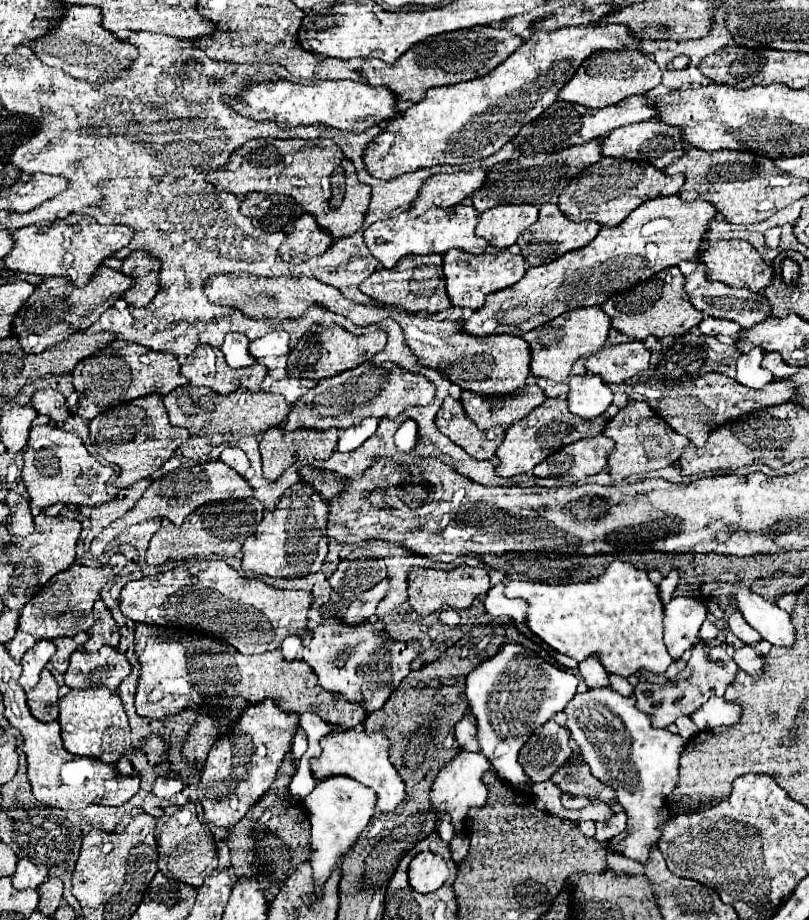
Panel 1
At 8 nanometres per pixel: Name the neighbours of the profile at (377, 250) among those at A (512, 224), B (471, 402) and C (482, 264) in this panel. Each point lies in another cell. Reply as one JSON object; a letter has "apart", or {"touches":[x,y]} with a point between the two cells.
{"A":{"touches":[480,236]},"B":"apart","C":{"touches":[466,252]}}

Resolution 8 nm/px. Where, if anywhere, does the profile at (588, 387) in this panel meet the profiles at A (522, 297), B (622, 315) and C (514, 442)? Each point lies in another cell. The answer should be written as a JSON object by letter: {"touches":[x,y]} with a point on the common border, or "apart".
{"A":"apart","B":"apart","C":{"touches":[577,415]}}

